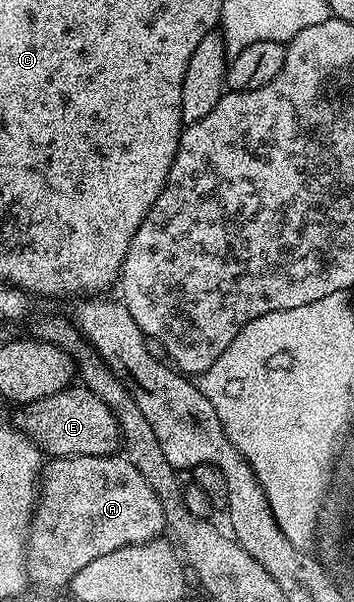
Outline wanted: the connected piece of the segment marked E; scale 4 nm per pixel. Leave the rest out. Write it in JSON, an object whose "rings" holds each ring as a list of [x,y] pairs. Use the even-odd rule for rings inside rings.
{"rings":[[[74,383],[55,395],[47,395],[47,399],[33,401],[16,412],[17,428],[24,431],[41,448],[42,454],[50,458],[83,455],[108,457],[118,452],[123,441],[121,428],[117,426],[115,415],[111,415],[107,403],[103,403],[103,399],[81,383]]]}

